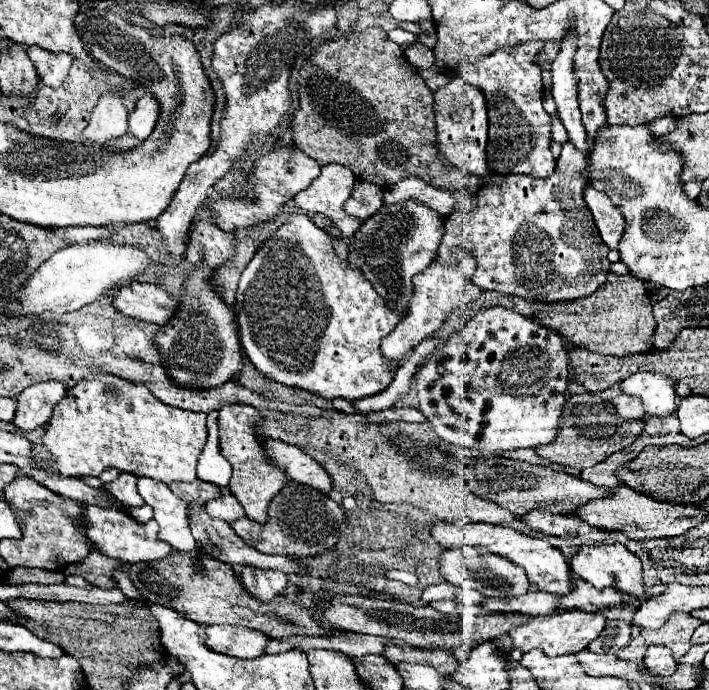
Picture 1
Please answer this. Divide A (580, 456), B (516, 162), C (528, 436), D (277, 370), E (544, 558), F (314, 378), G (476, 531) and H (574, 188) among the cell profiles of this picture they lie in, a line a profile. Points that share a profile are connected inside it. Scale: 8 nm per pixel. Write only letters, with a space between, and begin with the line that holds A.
A
B
C
D F
E G
H

